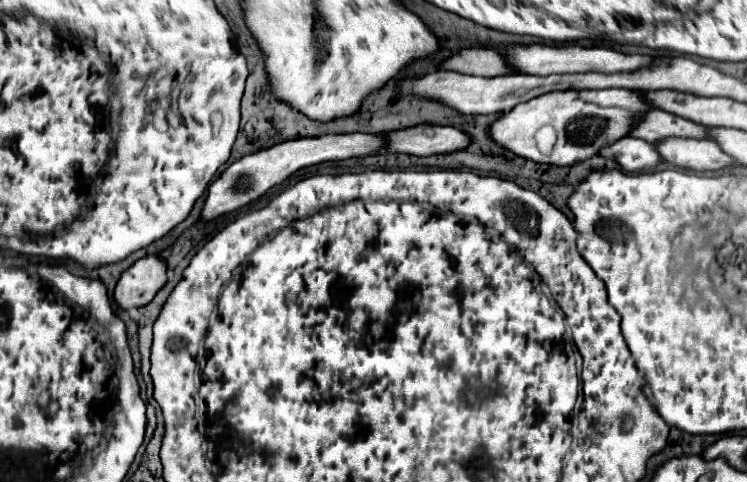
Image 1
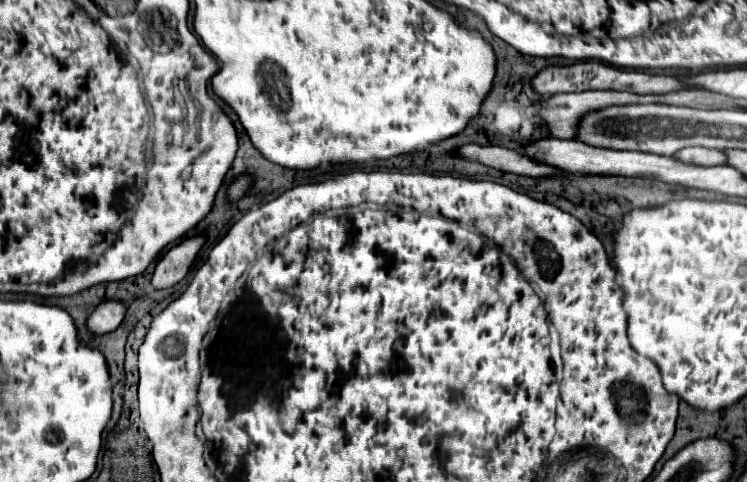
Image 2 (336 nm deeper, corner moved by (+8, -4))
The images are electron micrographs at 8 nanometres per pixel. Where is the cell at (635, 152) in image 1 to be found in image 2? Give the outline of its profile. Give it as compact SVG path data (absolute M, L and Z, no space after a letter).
M684 148L674 154L682 162L692 162L698 166L720 166L726 162L726 152L722 150L708 150L708 148Z

